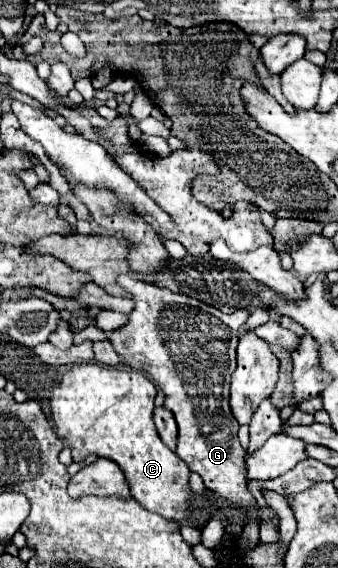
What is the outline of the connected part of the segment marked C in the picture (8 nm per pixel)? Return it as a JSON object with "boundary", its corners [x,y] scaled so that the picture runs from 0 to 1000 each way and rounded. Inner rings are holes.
{"boundary":[[[222,639],[180,667],[180,674],[151,688],[145,713],[151,713],[151,738],[163,745],[169,766],[198,776],[204,787],[216,787],[216,812],[240,812],[257,801],[281,798],[287,805],[317,805],[340,812],[358,829],[370,833],[370,843],[388,857],[388,875],[405,879],[429,896],[470,903],[476,910],[494,910],[500,917],[536,917],[559,914],[559,879],[565,861],[553,854],[559,847],[559,826],[553,819],[476,776],[459,748],[453,748],[453,706],[459,706],[464,685],[459,678],[429,664],[411,650],[340,650],[340,646],[305,646],[293,639]]]}

